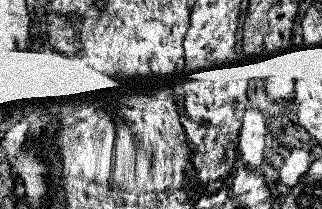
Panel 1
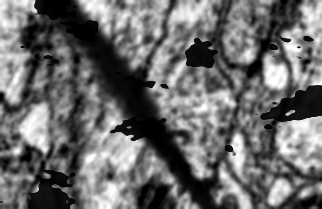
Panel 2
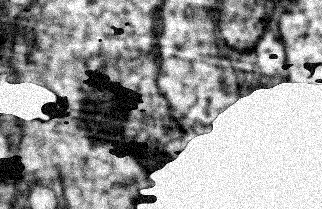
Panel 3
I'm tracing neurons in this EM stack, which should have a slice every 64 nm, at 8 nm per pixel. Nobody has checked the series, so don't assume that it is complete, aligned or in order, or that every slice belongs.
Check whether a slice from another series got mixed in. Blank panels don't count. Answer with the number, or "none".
none

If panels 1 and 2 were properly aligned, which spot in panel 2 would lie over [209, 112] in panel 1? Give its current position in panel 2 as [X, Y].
[193, 129]

